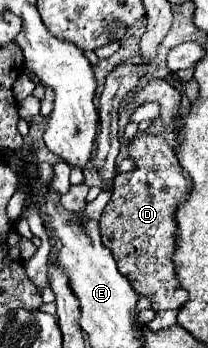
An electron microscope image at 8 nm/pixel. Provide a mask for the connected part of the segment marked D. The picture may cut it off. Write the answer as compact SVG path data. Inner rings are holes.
M137 134L129 144L129 156L137 162L137 168L115 176L113 198L99 220L101 240L113 252L117 268L129 278L137 294L147 294L153 300L155 312L177 310L187 302L187 292L179 284L173 264L177 240L175 212L189 198L191 180L163 136Z

